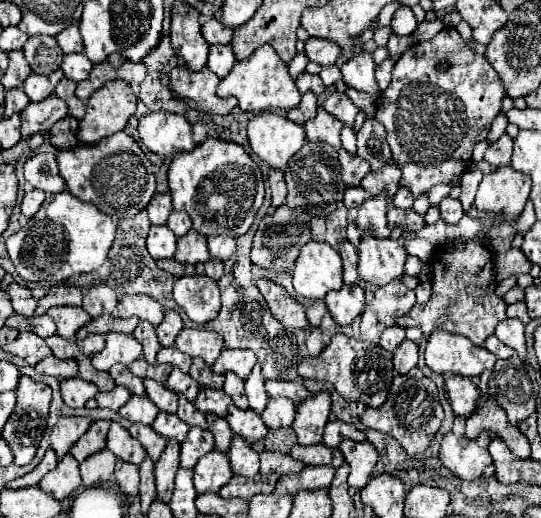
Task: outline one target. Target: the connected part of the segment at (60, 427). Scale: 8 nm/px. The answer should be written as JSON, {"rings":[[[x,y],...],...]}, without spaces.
{"rings":[[[61,417],[57,421],[51,433],[51,447],[55,449],[59,459],[63,459],[63,455],[69,453],[73,443],[89,429],[91,423],[91,417]]]}

